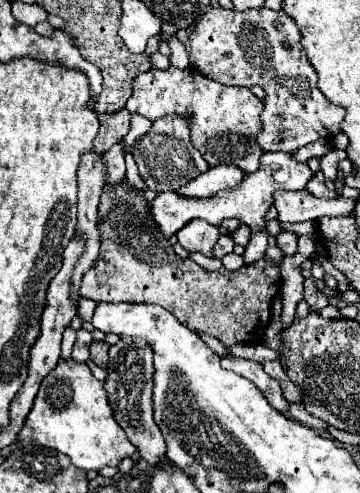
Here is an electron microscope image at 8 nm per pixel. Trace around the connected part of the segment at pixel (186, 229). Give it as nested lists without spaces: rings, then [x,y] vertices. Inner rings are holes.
[[[191,220],[175,236],[187,252],[201,252],[213,258],[213,246],[219,240],[219,226],[211,226],[205,220]]]

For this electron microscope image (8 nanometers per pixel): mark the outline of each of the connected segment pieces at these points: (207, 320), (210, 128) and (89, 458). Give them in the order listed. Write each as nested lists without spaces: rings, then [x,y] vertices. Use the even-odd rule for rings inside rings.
[[[121,184],[113,186],[113,190],[109,190],[109,192],[103,192],[101,204],[99,204],[99,214],[101,214],[101,224],[99,224],[101,254],[99,254],[97,262],[89,268],[89,272],[83,274],[81,288],[79,288],[81,298],[91,298],[95,302],[161,304],[163,308],[173,312],[181,324],[185,324],[191,330],[205,332],[209,336],[219,338],[227,348],[231,348],[235,344],[263,342],[263,332],[269,326],[271,319],[271,304],[275,294],[281,288],[279,268],[269,258],[263,258],[249,266],[241,266],[235,272],[227,272],[227,270],[207,272],[207,270],[199,268],[193,260],[179,258],[173,252],[173,248],[167,248],[165,242],[147,244],[143,238],[163,238],[163,236],[149,216],[147,202],[133,192],[123,190]]]
[[[169,66],[167,70],[151,68],[133,80],[133,96],[125,108],[151,122],[163,116],[183,116],[191,130],[191,144],[203,154],[209,166],[235,164],[245,170],[245,174],[259,168],[263,148],[257,144],[257,134],[261,128],[259,112],[263,110],[263,102],[253,96],[249,88],[223,86],[197,72],[193,66],[185,70],[175,66]]]
[[[59,360],[35,396],[33,408],[17,436],[17,442],[27,446],[45,446],[69,456],[71,464],[81,470],[101,470],[103,466],[119,466],[125,456],[135,454],[135,446],[127,440],[123,428],[115,422],[107,402],[103,382],[97,380],[87,364],[75,360]]]

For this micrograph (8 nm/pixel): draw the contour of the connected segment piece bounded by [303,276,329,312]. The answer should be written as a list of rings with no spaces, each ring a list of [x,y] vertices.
[[[311,276],[311,278],[305,278],[303,298],[309,302],[311,310],[315,312],[321,312],[321,310],[329,304],[329,298],[325,296],[325,292],[315,286],[315,278],[313,278],[313,276]]]

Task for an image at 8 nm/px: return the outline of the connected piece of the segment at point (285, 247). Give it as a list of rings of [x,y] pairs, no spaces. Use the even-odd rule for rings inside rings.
[[[293,232],[277,234],[277,246],[283,250],[285,256],[293,256],[297,252],[297,234]]]

